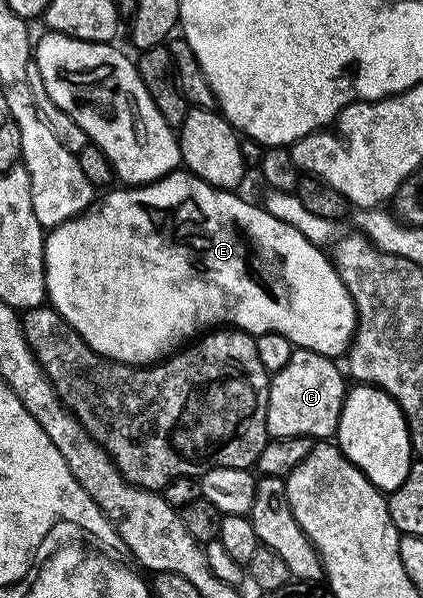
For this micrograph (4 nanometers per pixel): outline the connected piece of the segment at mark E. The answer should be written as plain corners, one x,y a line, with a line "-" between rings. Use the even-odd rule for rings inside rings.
186,170
172,172
171,175
155,184
146,186
131,186
127,192
111,190
107,196
98,201
92,208
71,220
60,228
54,229
47,236
45,250
45,266
47,267
47,299
50,307
81,334
83,341
97,354
107,360
116,360
118,364
132,366
151,366
162,362
172,354
178,353
188,342
194,341
200,334
208,330
218,329
227,325
240,332
249,332
254,337
267,334
284,335
296,349
304,352
316,352
332,358
346,357
355,341
355,331
359,329
359,312
355,308
355,300
349,294
345,282
340,278
332,257
327,256
320,245
313,243
301,230
292,224
281,222
267,212
266,207
250,204
242,200
235,192
222,192
219,188
209,186
203,180
197,179

